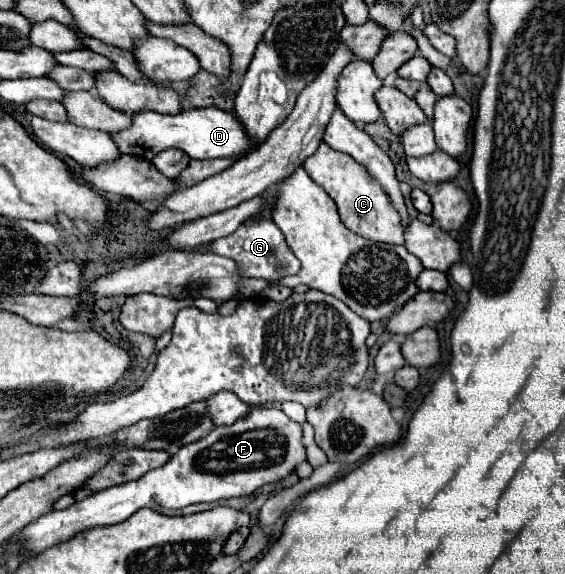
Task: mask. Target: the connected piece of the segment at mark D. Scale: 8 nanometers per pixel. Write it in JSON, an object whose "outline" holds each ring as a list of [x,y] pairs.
{"outline":[[[198,107],[198,109],[182,109],[176,115],[160,115],[154,111],[140,111],[132,115],[130,127],[120,133],[110,133],[120,147],[120,155],[132,155],[142,159],[152,159],[160,151],[180,149],[190,159],[216,159],[216,157],[232,157],[242,155],[252,149],[252,141],[248,139],[240,121],[218,107]]]}

